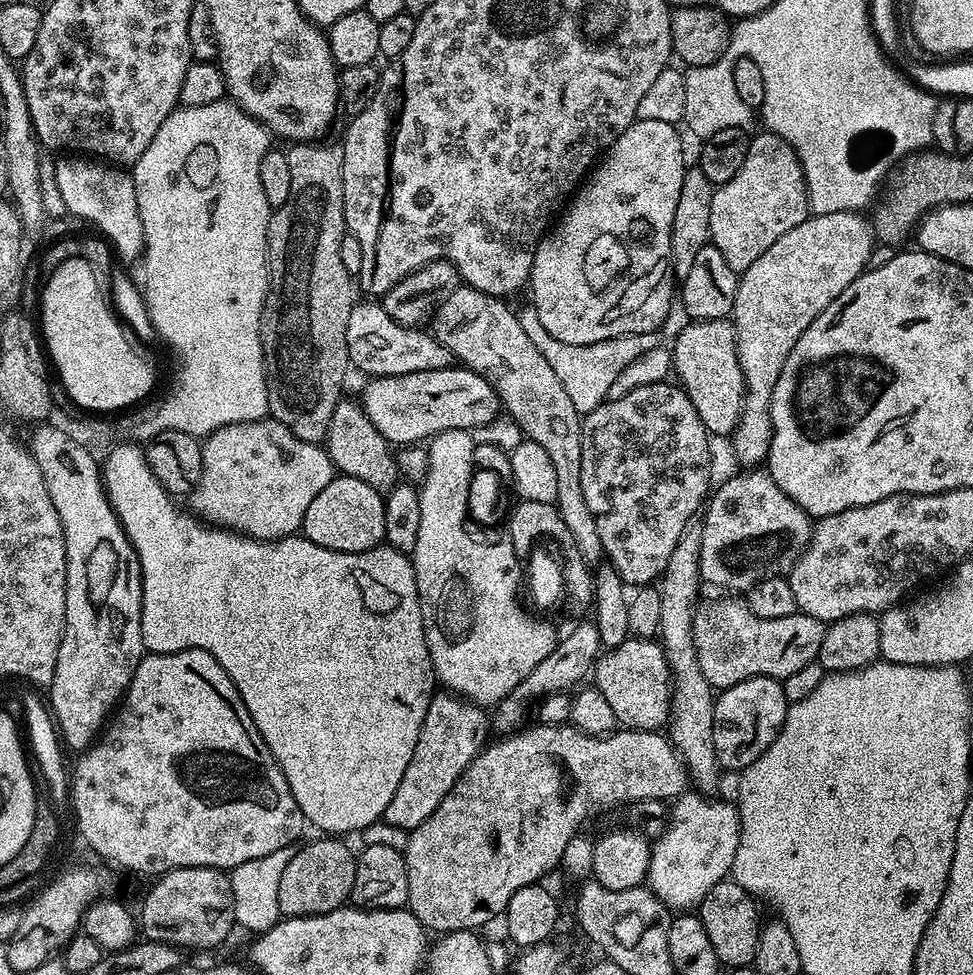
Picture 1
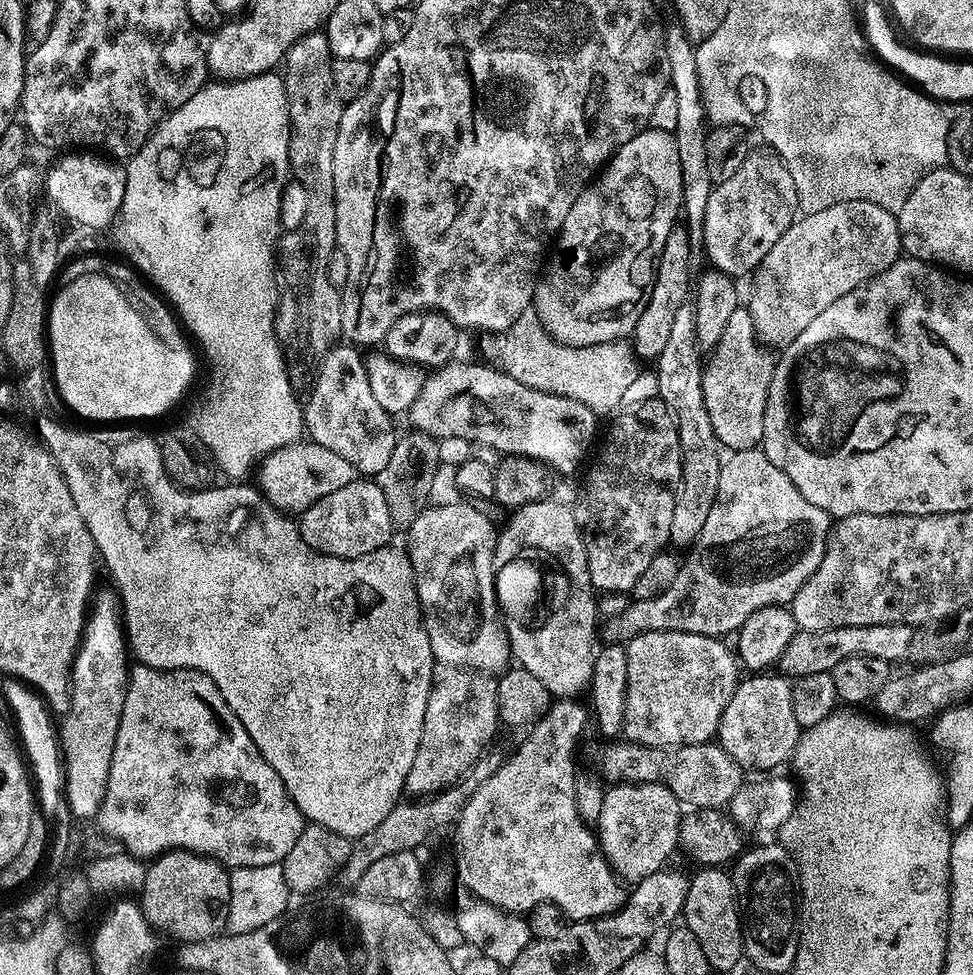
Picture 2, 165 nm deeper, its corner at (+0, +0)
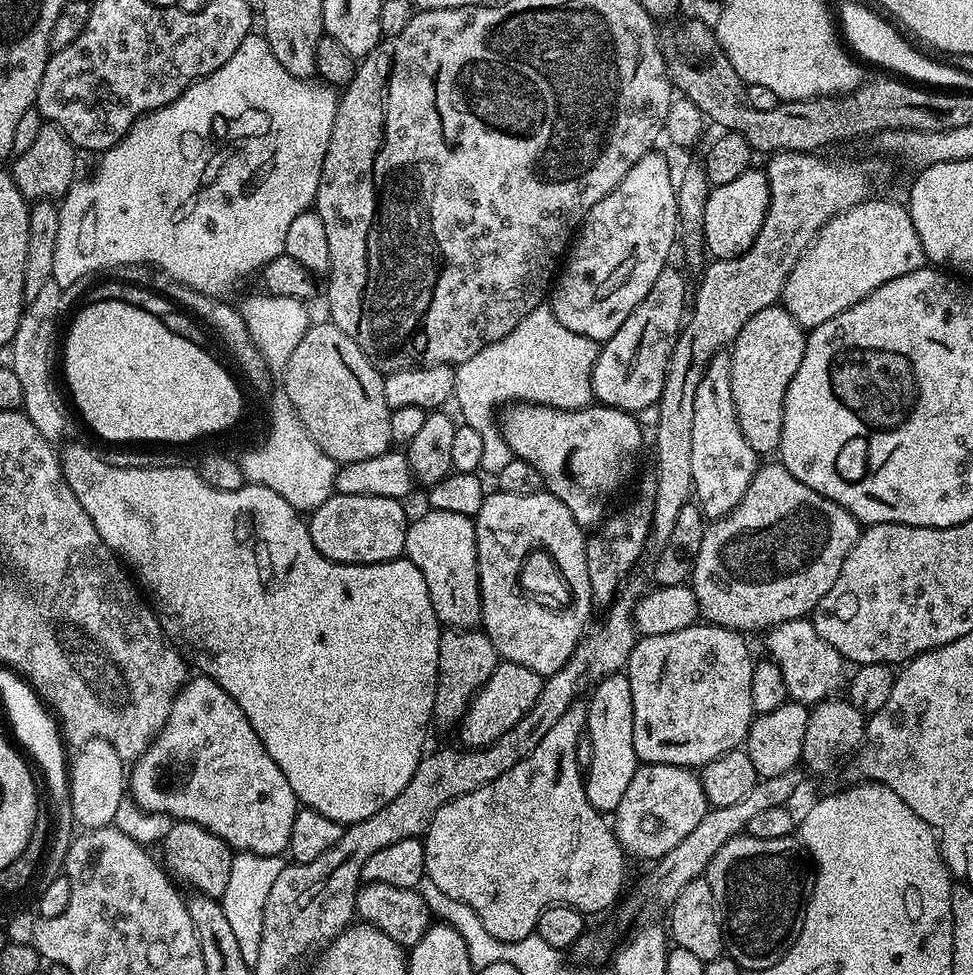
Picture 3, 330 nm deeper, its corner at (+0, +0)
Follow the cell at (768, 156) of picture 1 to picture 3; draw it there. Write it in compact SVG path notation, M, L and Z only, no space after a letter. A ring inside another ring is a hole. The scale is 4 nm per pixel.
M747 168L738 174L738 178L734 178L734 182L726 182L726 186L709 191L704 219L704 248L709 252L709 257L729 260L752 249L754 238L758 238L758 230L762 230L762 222L770 206L768 173L761 169L759 172L758 168Z

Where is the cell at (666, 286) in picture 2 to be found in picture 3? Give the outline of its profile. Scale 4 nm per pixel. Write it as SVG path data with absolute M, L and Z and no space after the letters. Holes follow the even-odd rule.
M673 266L664 267L642 302L611 338L599 345L592 372L592 395L603 407L639 414L651 404L659 404L666 382L668 363L690 300L690 284Z

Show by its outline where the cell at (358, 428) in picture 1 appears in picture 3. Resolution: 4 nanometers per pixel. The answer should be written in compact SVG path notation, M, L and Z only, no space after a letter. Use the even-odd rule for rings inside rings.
M313 323L308 327L306 334L302 334L302 342L298 342L294 354L290 354L290 358L285 362L282 375L282 390L290 398L302 426L306 426L310 438L314 438L314 442L318 442L322 451L331 460L336 461L337 465L362 462L362 458L378 458L393 447L394 441L390 434L392 409L386 402L384 376L361 350L358 342L342 334L342 330L338 330L336 324Z

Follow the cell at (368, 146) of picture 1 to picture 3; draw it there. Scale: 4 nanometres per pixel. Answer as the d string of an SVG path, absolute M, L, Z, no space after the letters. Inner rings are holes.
M400 34L381 39L380 45L370 55L359 61L354 78L343 89L336 105L336 117L334 118L334 130L330 134L330 146L326 150L326 158L322 162L322 174L316 191L316 203L314 211L320 215L326 226L326 243L330 245L330 262L332 267L327 273L328 279L328 312L331 323L342 330L350 338L354 338L354 330L358 328L360 320L360 290L364 286L364 238L366 228L372 214L372 186L370 186L370 162L378 154L378 136L380 136L380 92L382 84L388 72L390 58L396 56L396 44L400 40Z

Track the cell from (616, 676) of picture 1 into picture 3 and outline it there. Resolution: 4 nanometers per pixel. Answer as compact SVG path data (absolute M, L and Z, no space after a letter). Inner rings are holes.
M707 622L697 623L691 628L683 628L674 634L641 635L637 639L626 665L626 675L630 682L630 694L634 694L634 750L640 764L673 764L679 768L699 770L704 765L714 762L722 754L737 751L747 741L748 728L754 719L750 702L750 678L754 656L748 653L748 644L744 640L747 639L735 628L721 628L718 624Z

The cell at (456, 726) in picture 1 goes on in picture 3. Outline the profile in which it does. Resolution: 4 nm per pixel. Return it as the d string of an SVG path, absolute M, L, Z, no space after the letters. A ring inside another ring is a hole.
M445 627L440 634L440 653L438 654L438 678L436 679L436 697L432 711L435 723L444 728L455 729L468 713L472 697L494 674L502 661L494 650L494 642L482 630Z

